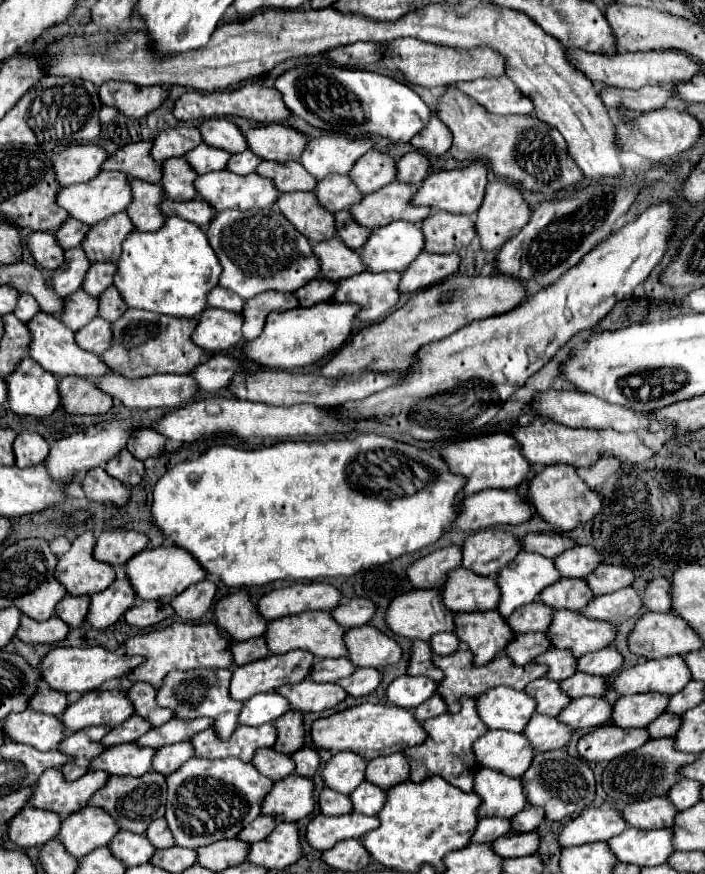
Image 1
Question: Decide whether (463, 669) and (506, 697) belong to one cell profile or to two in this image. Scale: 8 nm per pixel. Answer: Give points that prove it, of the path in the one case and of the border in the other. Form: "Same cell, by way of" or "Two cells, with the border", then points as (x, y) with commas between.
Two cells, with the border (475, 698), (477, 696), (482, 695), (483, 692), (490, 691), (490, 689), (499, 686), (508, 686), (509, 688), (513, 688), (513, 690), (524, 691)

